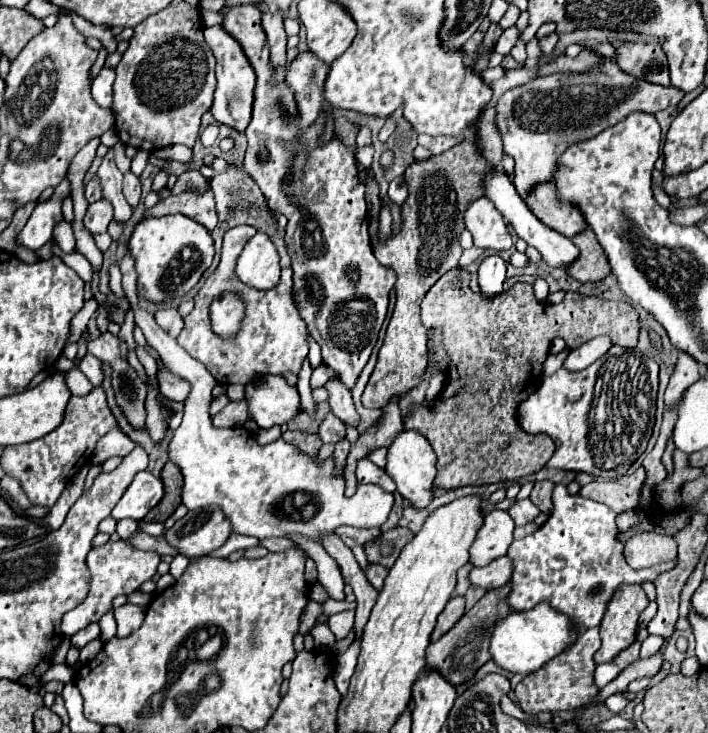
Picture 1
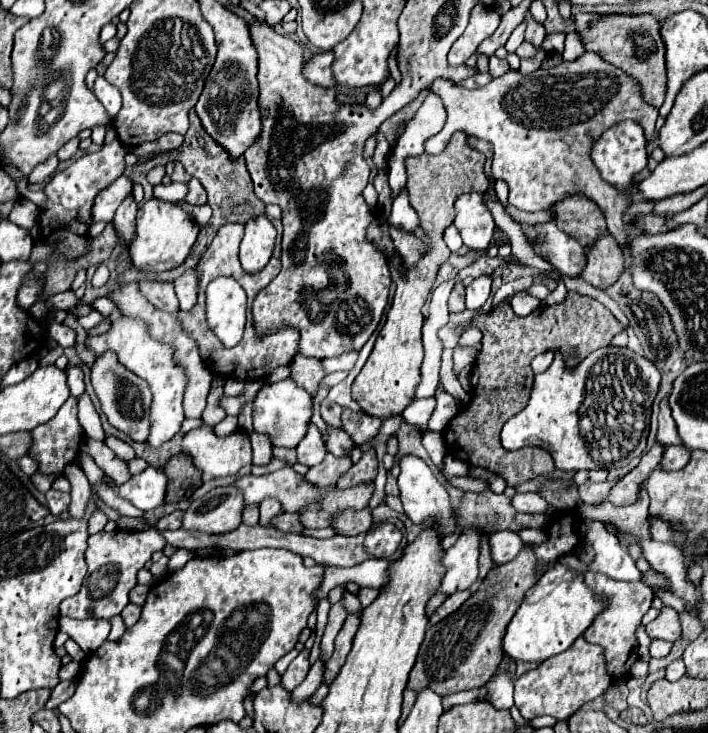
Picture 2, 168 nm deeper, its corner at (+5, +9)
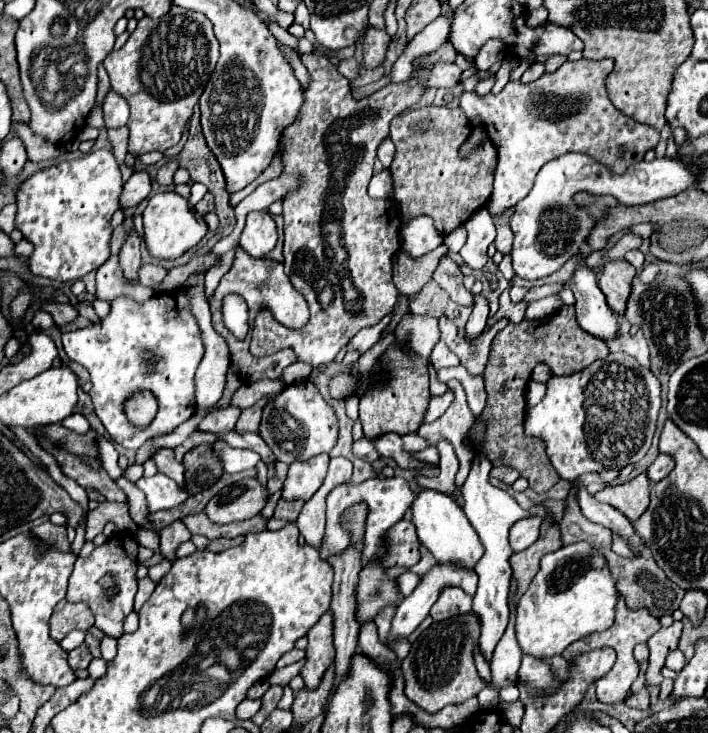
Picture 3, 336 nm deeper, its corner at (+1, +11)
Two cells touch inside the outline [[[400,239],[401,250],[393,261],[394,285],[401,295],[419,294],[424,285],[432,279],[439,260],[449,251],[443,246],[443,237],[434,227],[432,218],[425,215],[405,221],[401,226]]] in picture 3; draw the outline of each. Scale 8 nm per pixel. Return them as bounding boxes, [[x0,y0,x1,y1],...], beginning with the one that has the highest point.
[[400,216,443,259],[393,246,448,295]]

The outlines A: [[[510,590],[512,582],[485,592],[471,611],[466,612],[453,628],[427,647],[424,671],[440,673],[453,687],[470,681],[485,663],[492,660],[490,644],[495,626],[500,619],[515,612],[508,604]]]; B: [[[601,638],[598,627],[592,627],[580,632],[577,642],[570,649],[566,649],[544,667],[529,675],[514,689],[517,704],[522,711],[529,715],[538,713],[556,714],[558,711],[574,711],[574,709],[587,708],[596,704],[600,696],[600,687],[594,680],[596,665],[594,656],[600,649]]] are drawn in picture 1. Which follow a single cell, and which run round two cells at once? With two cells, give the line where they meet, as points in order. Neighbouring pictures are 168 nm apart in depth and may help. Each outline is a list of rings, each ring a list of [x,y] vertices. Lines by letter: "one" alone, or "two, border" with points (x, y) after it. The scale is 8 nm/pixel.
A: one
B: one

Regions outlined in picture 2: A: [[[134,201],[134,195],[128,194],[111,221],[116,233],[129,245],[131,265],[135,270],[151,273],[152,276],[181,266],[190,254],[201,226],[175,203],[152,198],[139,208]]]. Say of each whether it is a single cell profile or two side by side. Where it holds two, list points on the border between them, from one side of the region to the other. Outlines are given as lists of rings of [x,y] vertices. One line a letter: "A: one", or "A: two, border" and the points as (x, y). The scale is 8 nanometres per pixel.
A: two, border (138, 207), (134, 219), (134, 233), (129, 244)

